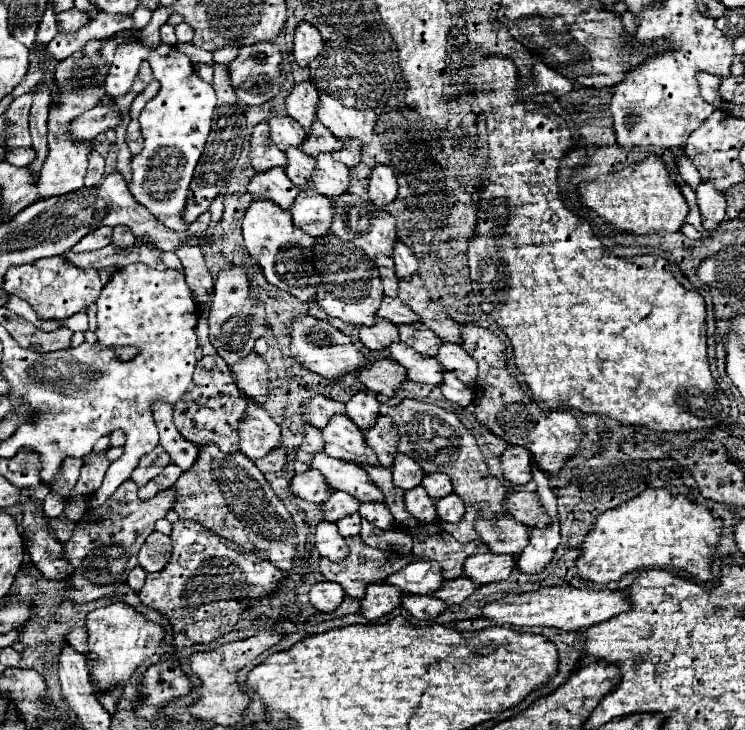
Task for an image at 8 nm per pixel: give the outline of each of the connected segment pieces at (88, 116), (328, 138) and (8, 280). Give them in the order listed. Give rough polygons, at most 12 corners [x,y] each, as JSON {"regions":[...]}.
{"regions":[[[97,105],[71,123],[71,135],[91,141],[121,125],[121,109]],[[315,121],[301,151],[311,157],[343,149],[321,121]],[[63,255],[9,267],[3,287],[41,321],[97,301],[95,269]]]}

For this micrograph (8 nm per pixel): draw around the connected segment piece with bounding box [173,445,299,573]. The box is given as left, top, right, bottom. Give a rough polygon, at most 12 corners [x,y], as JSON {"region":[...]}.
{"region":[[199,449],[181,519],[285,573],[293,517],[243,453]]}

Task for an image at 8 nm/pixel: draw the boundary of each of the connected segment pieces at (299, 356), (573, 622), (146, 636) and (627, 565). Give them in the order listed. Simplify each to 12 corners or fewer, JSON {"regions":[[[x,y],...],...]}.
{"regions":[[[309,315],[291,325],[291,353],[339,381],[369,367],[351,339]],[[569,583],[481,609],[495,625],[581,631],[631,609],[623,591]],[[115,603],[87,615],[99,689],[129,681],[163,627]],[[667,489],[603,513],[577,569],[711,581],[723,521]]]}

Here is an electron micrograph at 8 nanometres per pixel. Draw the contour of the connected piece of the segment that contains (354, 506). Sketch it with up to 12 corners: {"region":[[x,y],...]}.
{"region":[[345,491],[323,503],[327,521],[357,513],[361,503]]}

